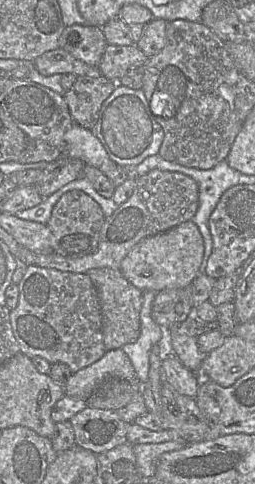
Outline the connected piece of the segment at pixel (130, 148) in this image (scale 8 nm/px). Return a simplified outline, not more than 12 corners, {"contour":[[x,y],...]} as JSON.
{"contour":[[118,83],[91,131],[135,167],[164,139],[144,91]]}

